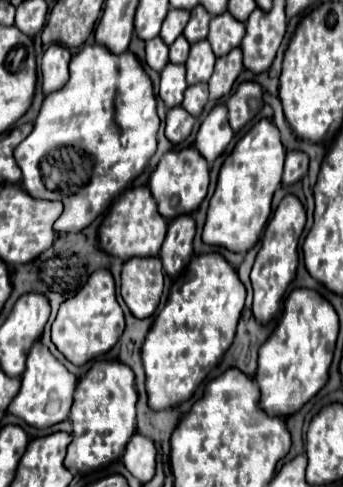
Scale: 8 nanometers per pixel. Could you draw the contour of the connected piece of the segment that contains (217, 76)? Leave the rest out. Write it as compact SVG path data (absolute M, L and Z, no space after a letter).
M233 48L227 56L217 58L215 64L215 72L209 80L209 98L211 100L219 100L223 96L227 96L233 88L233 82L237 80L237 76L243 70L243 62L241 62L241 48Z

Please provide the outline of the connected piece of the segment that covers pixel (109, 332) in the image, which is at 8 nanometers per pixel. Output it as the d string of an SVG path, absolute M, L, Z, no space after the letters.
M101 268L89 276L87 284L71 300L65 300L61 304L57 318L51 326L51 338L57 350L69 362L83 366L95 356L109 352L117 344L119 336L123 334L123 328L125 328L125 320L123 320L123 310L117 302L113 276L109 270Z

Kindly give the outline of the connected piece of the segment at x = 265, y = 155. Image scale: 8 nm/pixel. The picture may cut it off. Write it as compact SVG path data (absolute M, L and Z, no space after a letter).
M267 118L259 120L225 158L215 194L209 202L207 222L203 228L203 242L211 246L223 246L231 252L245 254L259 240L269 214L273 192L281 184L285 148L279 138L279 130Z

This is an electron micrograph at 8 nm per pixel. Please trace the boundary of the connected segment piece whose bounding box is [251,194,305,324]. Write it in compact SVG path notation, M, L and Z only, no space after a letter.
M287 194L281 200L281 204L277 206L273 218L269 220L269 224L265 228L265 234L261 240L261 250L257 252L257 258L255 258L255 264L251 270L251 284L253 284L253 292L255 292L253 316L259 324L267 324L275 316L275 312L281 306L287 286L295 278L295 270L297 270L297 262L299 262L297 246L299 246L303 228L305 228L305 208L297 196Z

